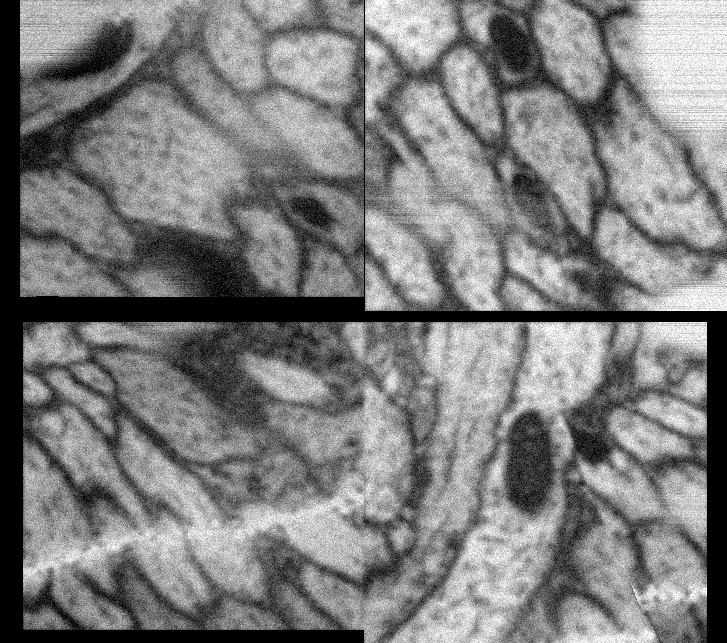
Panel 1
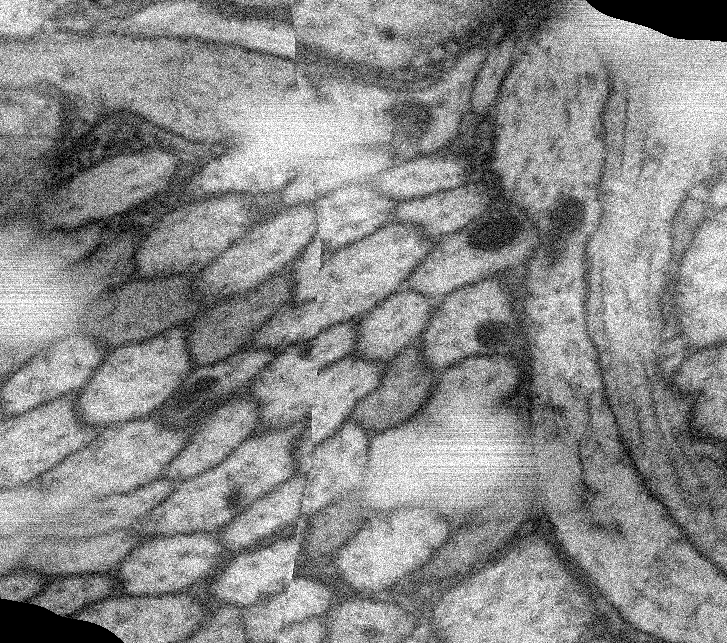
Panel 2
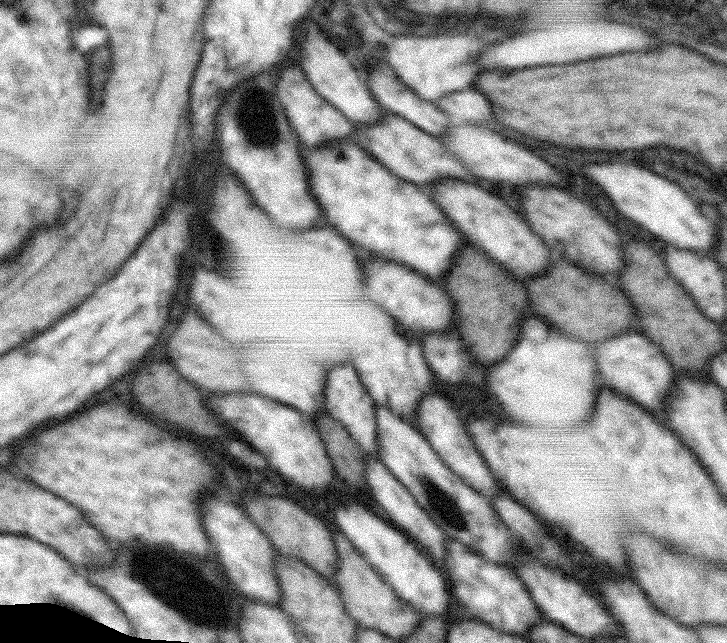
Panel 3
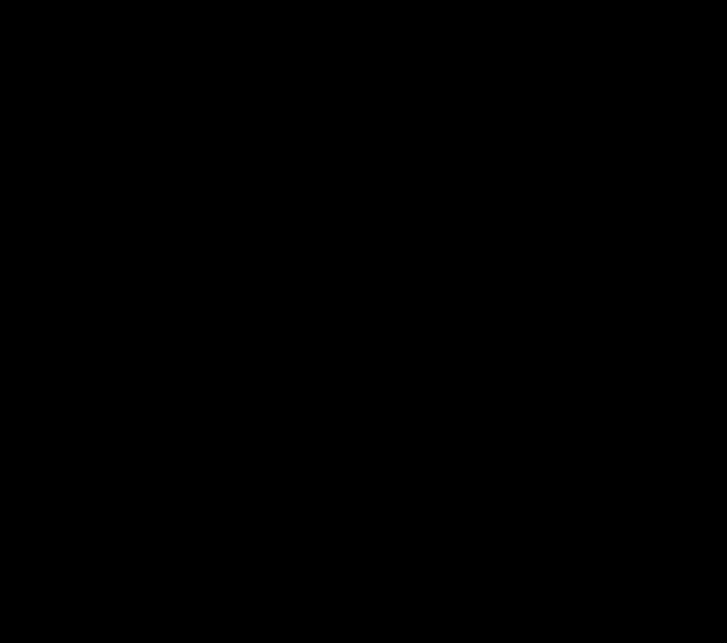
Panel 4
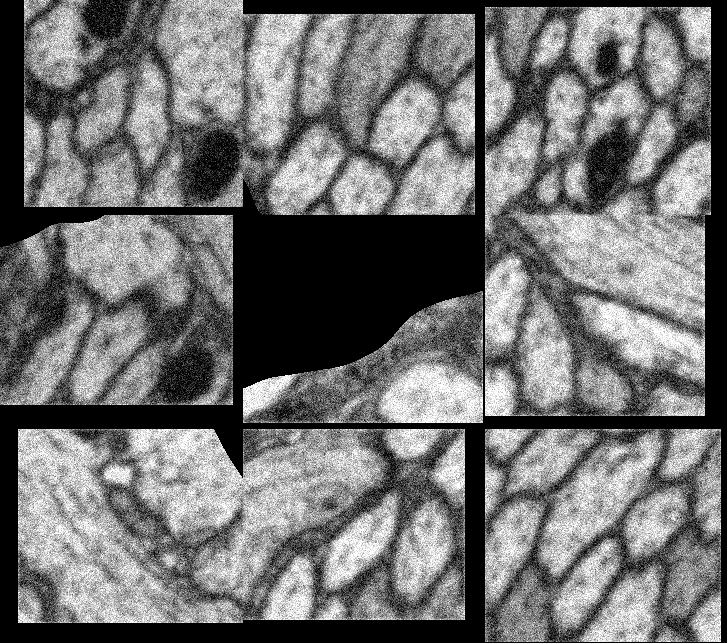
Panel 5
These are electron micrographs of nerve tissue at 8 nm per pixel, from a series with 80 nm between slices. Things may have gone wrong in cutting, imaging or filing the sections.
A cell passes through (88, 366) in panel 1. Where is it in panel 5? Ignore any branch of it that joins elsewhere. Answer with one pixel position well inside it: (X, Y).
(413, 439)

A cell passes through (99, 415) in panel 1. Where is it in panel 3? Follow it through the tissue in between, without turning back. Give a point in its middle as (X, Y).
(391, 94)

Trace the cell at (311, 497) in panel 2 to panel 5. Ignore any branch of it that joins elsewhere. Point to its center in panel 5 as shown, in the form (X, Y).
(662, 65)

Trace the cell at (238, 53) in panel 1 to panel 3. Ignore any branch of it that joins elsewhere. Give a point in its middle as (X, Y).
(207, 359)

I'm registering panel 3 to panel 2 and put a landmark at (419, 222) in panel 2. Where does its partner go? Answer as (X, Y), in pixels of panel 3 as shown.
(343, 152)

